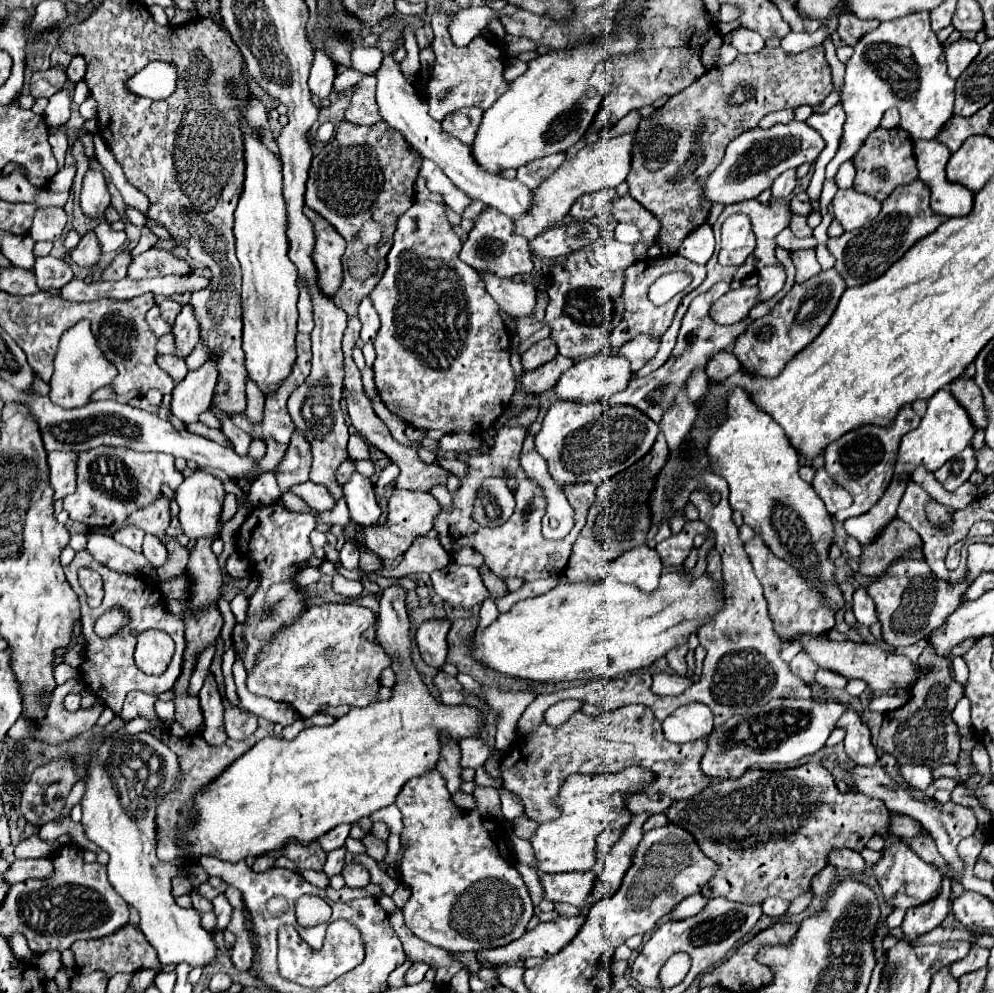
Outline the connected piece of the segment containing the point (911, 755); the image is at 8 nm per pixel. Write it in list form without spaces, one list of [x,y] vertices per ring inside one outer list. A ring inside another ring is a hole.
[[[969,638],[964,641],[964,644],[956,644],[948,660],[944,660],[944,656],[936,656],[936,652],[932,652],[932,648],[926,646],[918,658],[918,664],[924,664],[924,668],[932,668],[932,672],[924,672],[924,676],[920,676],[904,706],[884,716],[878,736],[878,748],[892,754],[900,764],[926,764],[930,768],[938,768],[942,764],[958,762],[960,732],[956,722],[952,720],[952,710],[956,702],[962,698],[962,686],[954,680],[950,672],[950,664],[954,656],[960,656],[974,644],[971,641],[975,640]]]

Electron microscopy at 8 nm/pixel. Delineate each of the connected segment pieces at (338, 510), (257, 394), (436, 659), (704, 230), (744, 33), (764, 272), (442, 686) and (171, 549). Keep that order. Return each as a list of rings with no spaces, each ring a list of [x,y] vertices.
[[[342,496],[339,503],[331,511],[318,513],[317,523],[326,523],[329,525],[340,524],[344,527],[349,521],[349,511],[346,505],[345,497]]]
[[[246,380],[246,414],[248,414],[248,418],[252,422],[258,422],[262,418],[262,410],[264,410],[264,394],[260,392],[260,388],[256,388],[256,384]]]
[[[428,620],[416,630],[416,646],[420,650],[422,660],[428,666],[440,668],[448,656],[448,642],[446,634],[450,630],[448,620]]]
[[[708,222],[702,224],[700,228],[696,228],[694,232],[690,232],[678,250],[678,254],[682,254],[684,258],[688,258],[694,264],[706,264],[710,260],[712,252],[714,252],[714,234],[712,234],[712,226]]]
[[[738,26],[736,30],[732,30],[732,36],[726,38],[724,42],[732,44],[740,52],[758,52],[764,46],[764,38],[758,32],[746,30],[744,26]]]
[[[782,264],[776,266],[764,266],[762,270],[758,270],[758,286],[760,286],[760,300],[770,300],[772,296],[776,296],[786,282],[786,270]]]
[[[438,672],[434,678],[432,678],[432,682],[434,682],[434,686],[440,690],[440,692],[444,692],[444,690],[462,690],[462,686],[458,684],[458,680],[454,678],[454,676],[448,676],[446,672]]]
[[[170,544],[168,546],[168,560],[164,566],[156,568],[158,572],[158,580],[164,582],[164,580],[170,580],[174,576],[180,576],[186,568],[186,562],[188,562],[188,550],[182,548],[182,546],[176,546],[176,544]]]

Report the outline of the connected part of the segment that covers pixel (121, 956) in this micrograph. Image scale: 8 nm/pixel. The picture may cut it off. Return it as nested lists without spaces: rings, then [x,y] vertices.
[[[126,924],[124,928],[120,928],[120,932],[116,932],[112,936],[104,936],[100,940],[76,940],[76,944],[72,944],[70,950],[74,952],[76,970],[80,974],[90,974],[90,972],[102,970],[108,976],[114,976],[116,972],[138,972],[144,968],[158,970],[162,966],[160,960],[156,960],[156,952],[146,942],[140,928],[132,926],[132,924]]]

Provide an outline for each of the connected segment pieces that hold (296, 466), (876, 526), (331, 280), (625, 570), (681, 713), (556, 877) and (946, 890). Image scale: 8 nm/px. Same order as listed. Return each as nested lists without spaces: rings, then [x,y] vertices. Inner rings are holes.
[[[296,428],[292,434],[292,440],[288,442],[286,456],[282,456],[278,464],[276,478],[278,478],[280,492],[284,494],[292,486],[306,482],[310,464],[312,464],[312,446],[308,444],[308,440],[304,440],[302,432]]]
[[[892,480],[884,496],[872,510],[868,510],[864,516],[848,518],[844,522],[846,532],[852,534],[856,540],[860,540],[860,544],[870,544],[880,534],[880,530],[896,516],[896,508],[904,494],[904,488],[906,484],[896,484],[896,480]]]
[[[310,208],[304,210],[304,214],[314,222],[314,234],[316,234],[316,248],[312,254],[312,260],[318,268],[318,284],[320,290],[328,296],[334,296],[338,286],[342,284],[342,254],[344,254],[344,238],[316,212]]]
[[[642,544],[618,556],[610,564],[610,574],[620,582],[634,584],[644,592],[650,592],[658,586],[658,578],[662,574],[662,560],[656,550]]]
[[[692,702],[688,706],[680,706],[678,710],[674,710],[662,722],[662,728],[664,728],[664,736],[670,742],[684,744],[710,734],[714,730],[712,720],[714,720],[712,710],[706,704]]]
[[[568,872],[568,874],[542,874],[540,878],[544,886],[544,898],[552,902],[568,902],[576,908],[584,908],[592,904],[590,892],[596,882],[596,872]]]
[[[942,876],[942,888],[934,900],[928,900],[928,904],[920,904],[916,908],[906,910],[902,922],[906,940],[912,942],[916,936],[940,926],[948,912],[950,912],[950,878]]]

